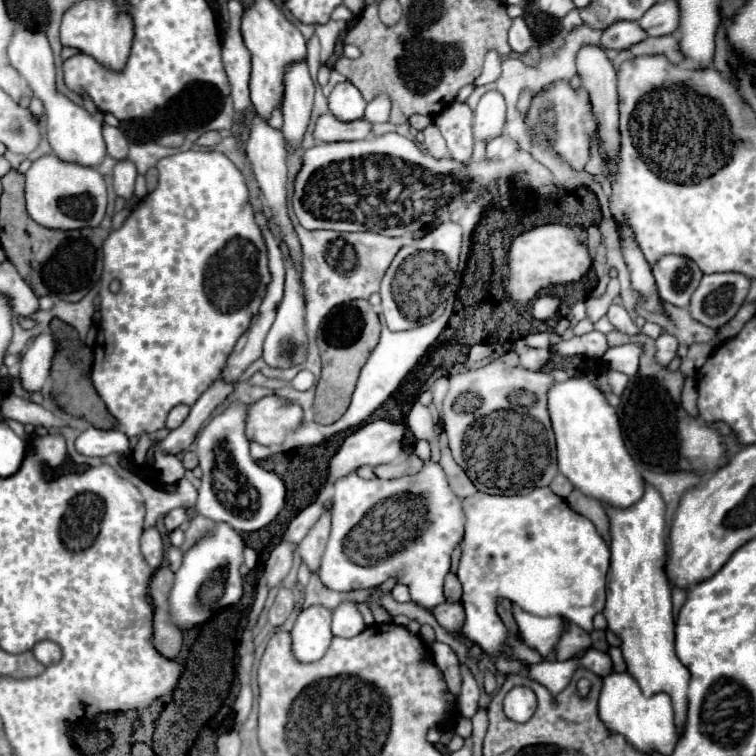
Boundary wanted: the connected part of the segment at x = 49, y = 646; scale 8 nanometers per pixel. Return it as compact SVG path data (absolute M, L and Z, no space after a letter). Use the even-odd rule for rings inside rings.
M40 641L34 645L34 657L42 663L42 665L52 665L52 663L58 663L62 659L62 651L56 643L52 641Z

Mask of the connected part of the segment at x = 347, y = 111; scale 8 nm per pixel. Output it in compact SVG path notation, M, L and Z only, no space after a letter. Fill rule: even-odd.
M350 81L338 83L330 93L328 101L330 101L330 111L340 121L354 121L364 115L366 101L362 99L362 93L358 91L358 87Z

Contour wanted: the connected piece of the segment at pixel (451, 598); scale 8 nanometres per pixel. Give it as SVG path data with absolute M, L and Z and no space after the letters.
M452 571L446 577L446 591L444 591L444 595L446 595L448 603L456 603L462 597L462 585L460 585L456 573L452 573Z

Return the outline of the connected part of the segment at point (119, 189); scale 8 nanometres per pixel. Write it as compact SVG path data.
M122 159L116 163L114 175L112 175L112 179L114 179L112 185L114 185L114 191L118 197L124 197L124 199L132 197L136 175L138 175L138 171L136 171L136 165L132 161Z

